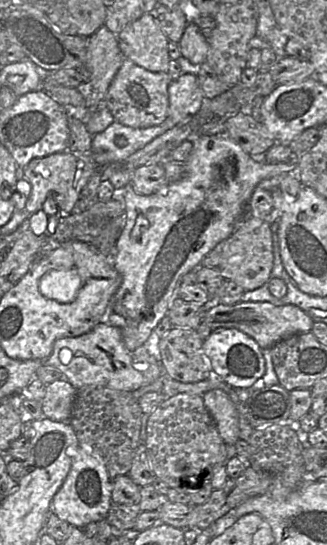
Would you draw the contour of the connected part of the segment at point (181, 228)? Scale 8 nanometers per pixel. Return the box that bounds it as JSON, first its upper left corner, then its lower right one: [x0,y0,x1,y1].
[102,134,296,352]

